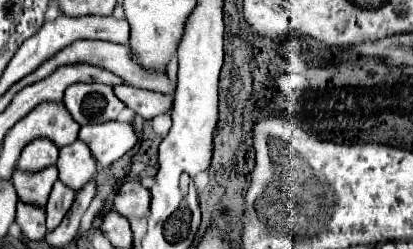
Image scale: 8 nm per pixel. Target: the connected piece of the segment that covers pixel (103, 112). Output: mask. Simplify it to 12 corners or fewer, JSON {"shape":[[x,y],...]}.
{"shape":[[73,84],[65,108],[77,124],[117,120],[111,86]]}

